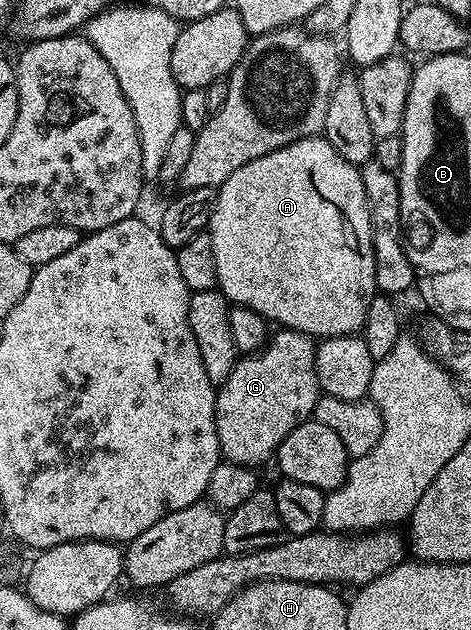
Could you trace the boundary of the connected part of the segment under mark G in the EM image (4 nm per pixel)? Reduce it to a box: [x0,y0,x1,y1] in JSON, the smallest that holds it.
[214,328,320,466]

